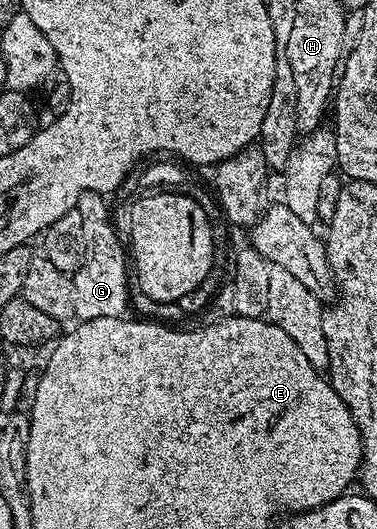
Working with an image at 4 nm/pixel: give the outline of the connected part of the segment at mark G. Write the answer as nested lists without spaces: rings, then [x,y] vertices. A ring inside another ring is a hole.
[[[84,193],[75,208],[78,215],[82,215],[82,232],[86,239],[86,255],[82,267],[71,274],[74,311],[80,321],[122,317],[129,312],[130,261],[125,246],[124,249],[120,246],[120,237],[112,226],[112,213],[104,201],[107,201],[105,194]]]

